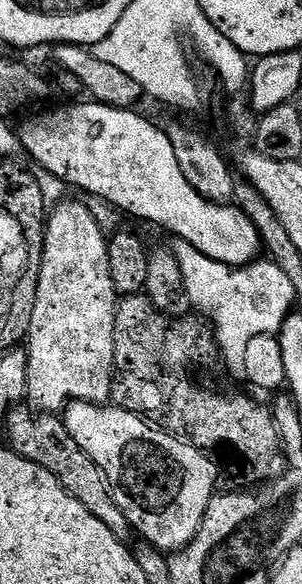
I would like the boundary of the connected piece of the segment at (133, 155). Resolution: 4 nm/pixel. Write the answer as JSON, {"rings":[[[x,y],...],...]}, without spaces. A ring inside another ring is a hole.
{"rings":[[[78,103],[63,104],[66,105],[63,109],[54,109],[51,113],[38,113],[22,126],[17,126],[21,152],[26,152],[39,165],[37,168],[41,172],[51,173],[62,181],[63,186],[75,185],[91,193],[91,198],[105,201],[115,210],[123,209],[150,225],[167,229],[174,239],[192,243],[200,255],[208,255],[208,259],[216,259],[216,263],[245,267],[259,256],[260,242],[252,219],[233,203],[209,201],[198,194],[196,187],[184,179],[184,171],[180,171],[180,163],[176,163],[176,151],[172,151],[170,134],[165,128],[157,129],[134,109],[113,109],[97,103],[74,104]]]}

